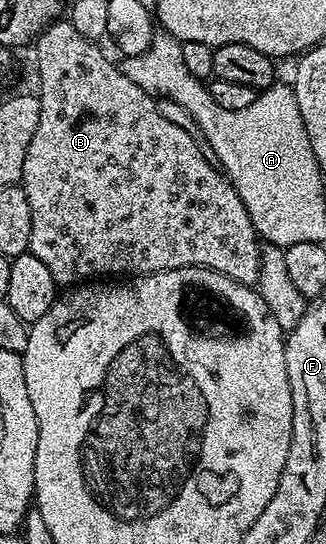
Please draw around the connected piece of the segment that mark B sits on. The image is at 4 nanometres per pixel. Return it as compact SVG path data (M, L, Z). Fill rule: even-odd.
M59 18L47 25L33 45L34 60L38 63L36 95L40 102L40 126L36 126L32 142L28 142L28 154L24 154L24 170L20 181L28 198L28 206L32 206L29 252L40 258L44 266L48 266L48 274L52 274L58 286L74 286L87 278L133 278L177 268L210 268L241 284L257 285L263 245L257 230L252 226L248 210L244 210L244 202L240 202L240 194L236 194L230 181L211 161L202 157L200 144L192 142L190 135L180 130L176 122L168 122L168 118L160 115L158 100L140 90L140 86L131 82L121 67L117 63L113 64L98 47L95 41L84 38L84 34L80 34L80 30L76 30L76 26L72 26L66 18Z

